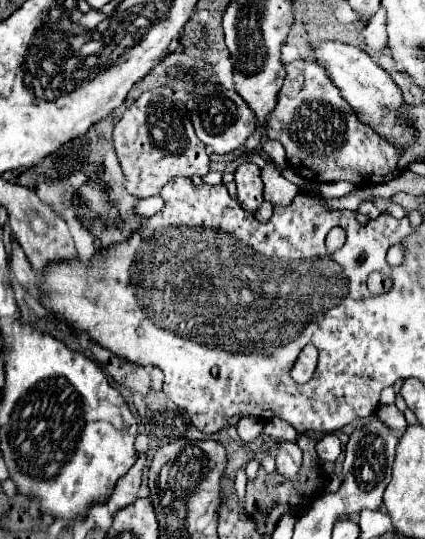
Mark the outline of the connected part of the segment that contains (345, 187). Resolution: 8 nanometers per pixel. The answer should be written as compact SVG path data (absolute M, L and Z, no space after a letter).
M329 182L329 184L321 184L319 186L319 192L327 198L327 200L333 200L333 198L341 198L349 192L353 192L355 186L351 184L345 184L345 182Z

